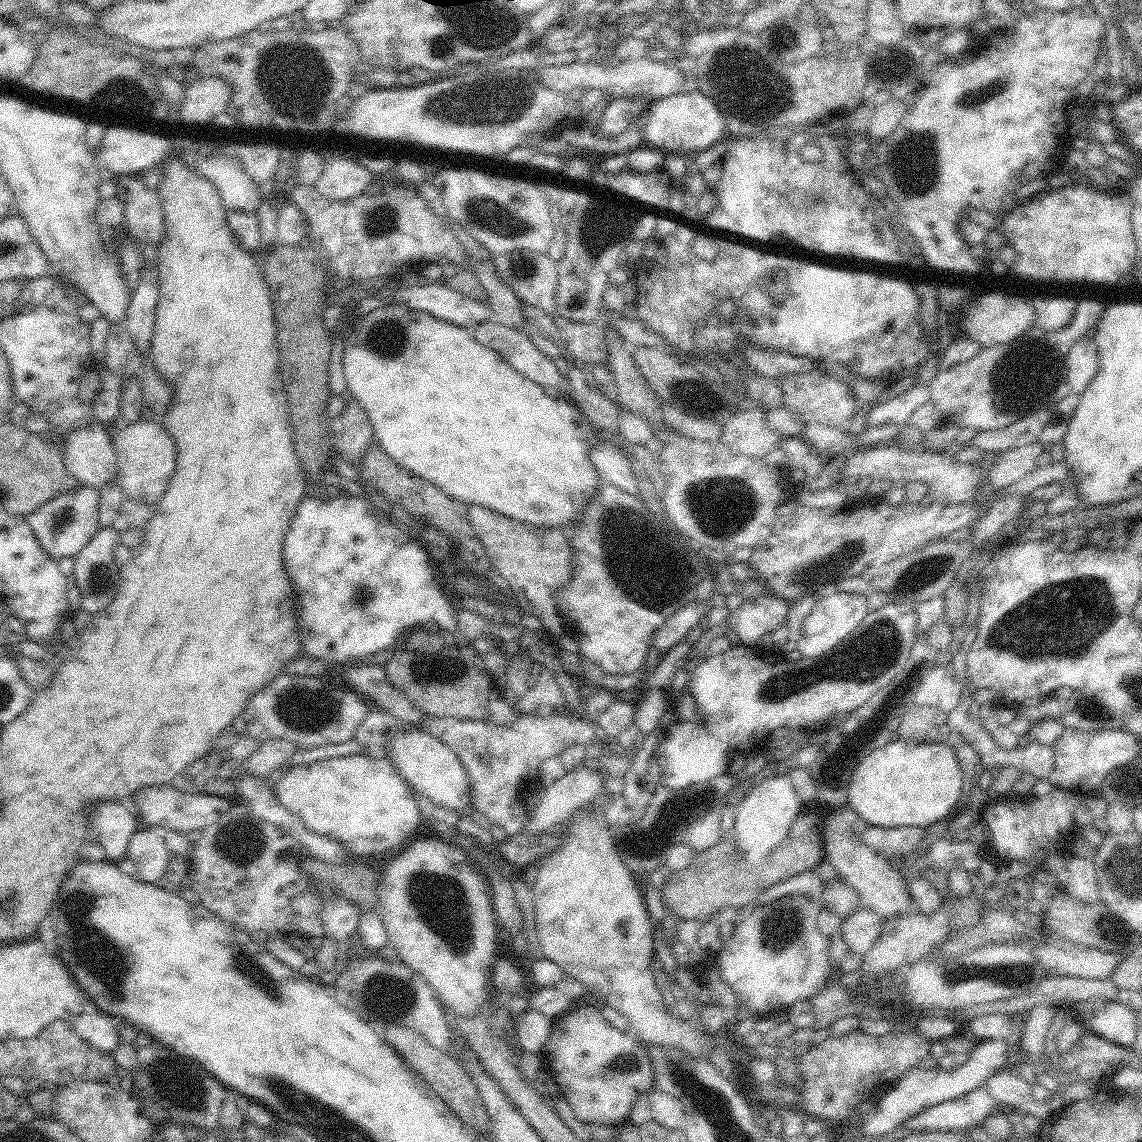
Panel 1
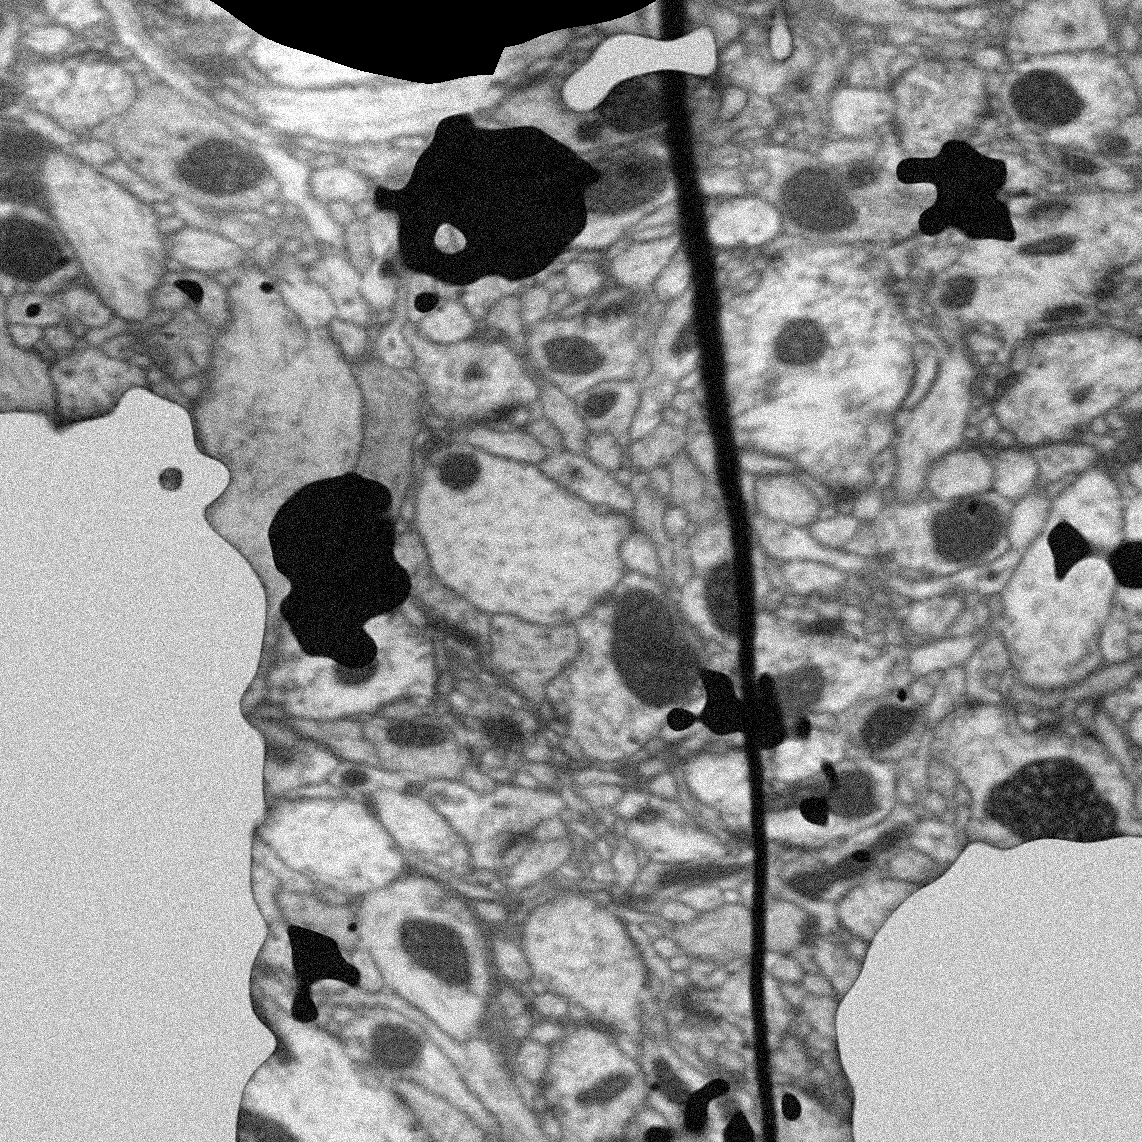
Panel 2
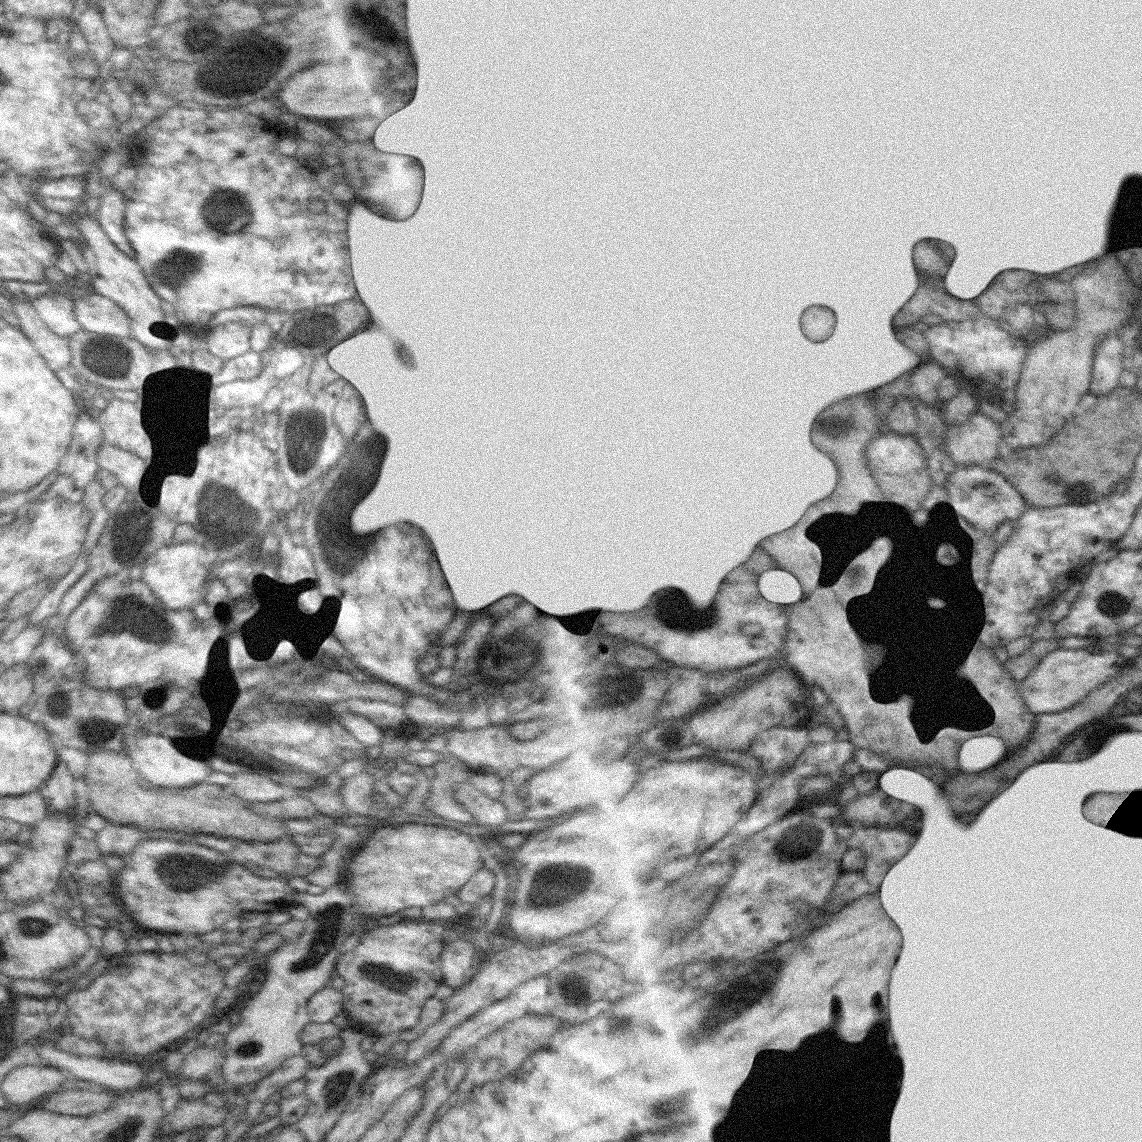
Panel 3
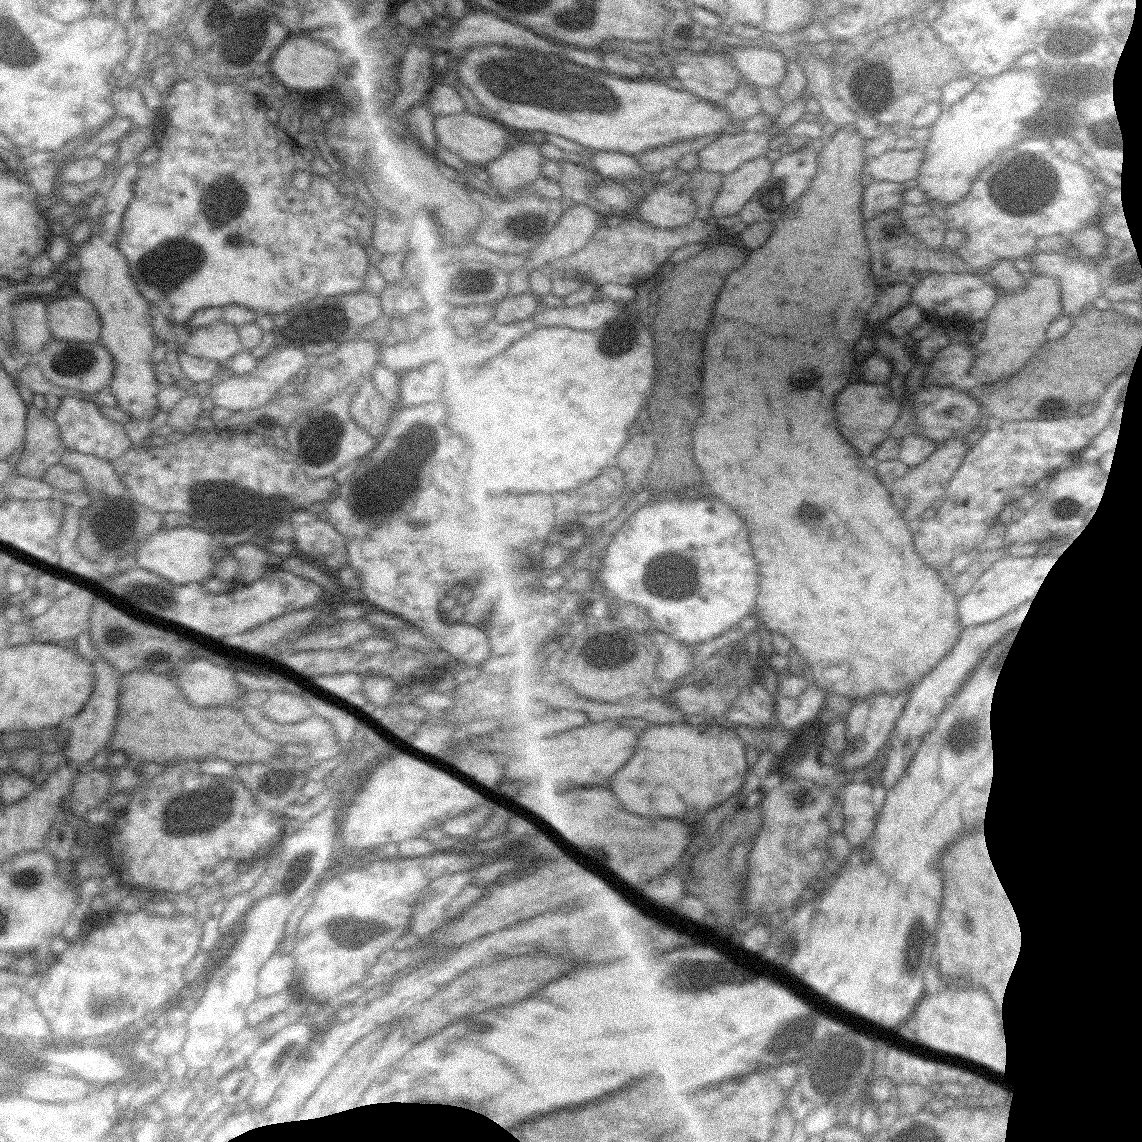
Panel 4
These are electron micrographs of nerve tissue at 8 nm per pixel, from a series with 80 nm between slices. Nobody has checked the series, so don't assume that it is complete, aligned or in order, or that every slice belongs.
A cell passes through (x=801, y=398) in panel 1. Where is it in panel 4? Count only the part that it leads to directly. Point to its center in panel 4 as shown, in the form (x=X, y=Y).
(x=217, y=342)

